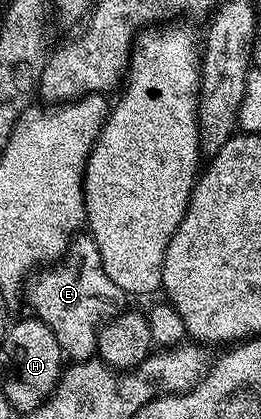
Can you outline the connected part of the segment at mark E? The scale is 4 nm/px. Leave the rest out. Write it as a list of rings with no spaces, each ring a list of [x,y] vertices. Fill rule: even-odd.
[[[77,235],[69,243],[63,254],[62,262],[45,267],[35,279],[31,281],[31,284],[33,283],[32,289],[30,289],[31,284],[27,289],[27,292],[29,291],[28,300],[32,303],[33,310],[36,311],[33,312],[35,319],[40,320],[46,326],[50,326],[54,338],[58,338],[58,346],[61,352],[69,361],[93,359],[96,356],[97,334],[109,320],[125,311],[126,294],[118,286],[114,286],[114,282],[110,282],[110,277],[107,276],[106,270],[102,266],[102,258],[98,254],[98,246],[92,241],[91,235]]]

